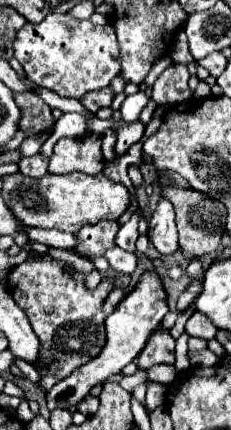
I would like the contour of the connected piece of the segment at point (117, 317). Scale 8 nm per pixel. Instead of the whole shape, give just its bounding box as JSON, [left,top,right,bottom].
[47,273,167,411]

